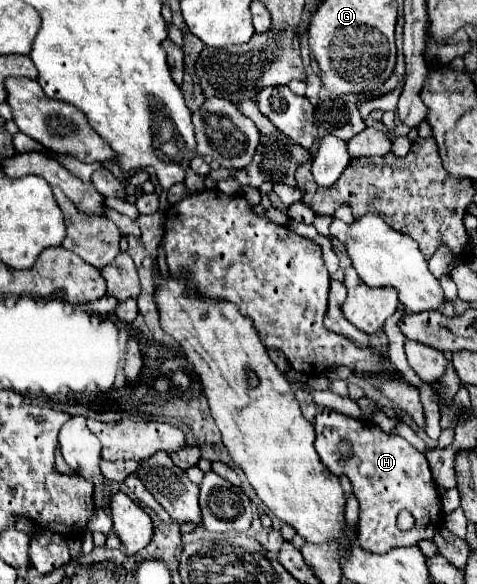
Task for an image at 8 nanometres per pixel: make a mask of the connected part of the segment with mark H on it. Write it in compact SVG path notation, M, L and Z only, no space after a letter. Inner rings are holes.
M320 408L316 414L316 452L324 466L336 476L346 474L352 482L354 494L360 502L362 532L358 532L358 546L374 552L386 554L392 548L412 546L420 540L432 540L436 530L444 524L440 492L430 474L426 456L408 444L400 436L390 436L382 432L376 424L368 420L354 420L344 414ZM338 442L350 442L350 458L344 458L338 450ZM400 510L410 510L416 518L416 526L408 532L402 532L396 526L396 516Z

